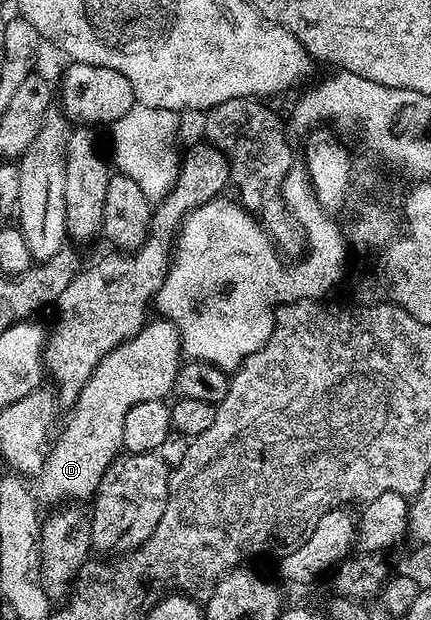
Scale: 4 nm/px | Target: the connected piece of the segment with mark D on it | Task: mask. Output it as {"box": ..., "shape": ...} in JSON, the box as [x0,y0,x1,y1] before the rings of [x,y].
{"box":[39,317,183,501],"shape":[[[157,317],[157,320],[146,322],[135,337],[131,337],[126,343],[120,343],[93,370],[93,375],[87,385],[77,396],[75,410],[77,416],[65,427],[65,432],[52,444],[48,458],[39,476],[41,482],[40,498],[42,499],[67,499],[63,501],[88,500],[96,492],[101,478],[109,471],[109,466],[117,458],[123,447],[123,421],[127,413],[135,405],[143,401],[155,401],[165,399],[168,391],[174,390],[177,381],[177,371],[183,362],[183,348],[181,346],[181,334],[177,332],[177,327],[170,319]]]}

